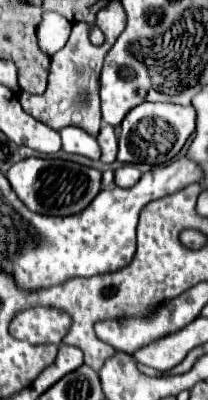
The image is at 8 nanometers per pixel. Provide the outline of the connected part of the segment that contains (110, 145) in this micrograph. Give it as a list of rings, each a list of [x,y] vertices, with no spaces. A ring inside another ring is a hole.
[[[104,125],[98,133],[98,145],[102,149],[102,163],[112,163],[116,161],[116,153],[118,153],[118,139],[116,139],[116,131],[110,125]]]

